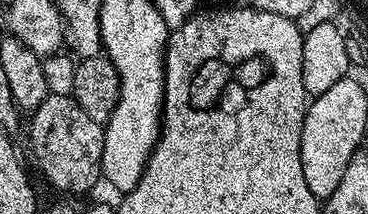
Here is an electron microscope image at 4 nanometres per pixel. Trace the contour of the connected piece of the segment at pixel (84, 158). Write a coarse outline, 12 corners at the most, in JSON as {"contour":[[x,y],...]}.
{"contour":[[72,97],[32,112],[29,151],[57,191],[101,179],[102,124]]}

